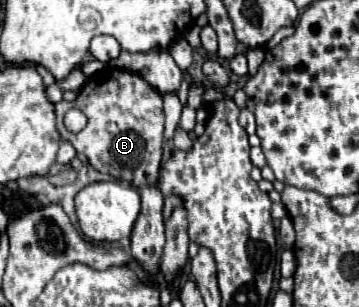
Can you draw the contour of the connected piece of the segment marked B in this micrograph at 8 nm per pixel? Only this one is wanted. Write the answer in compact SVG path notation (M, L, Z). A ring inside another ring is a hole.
M106 65L106 69L88 77L88 81L84 83L74 101L62 99L56 103L56 117L62 139L70 141L78 153L86 155L88 163L96 171L128 181L140 193L142 209L130 235L132 241L130 253L134 259L138 259L138 263L142 263L146 273L154 275L160 267L160 257L164 249L164 221L162 221L164 195L158 189L160 159L164 149L162 95L138 73ZM72 107L78 107L88 117L88 125L80 133L70 133L62 121L66 111Z

